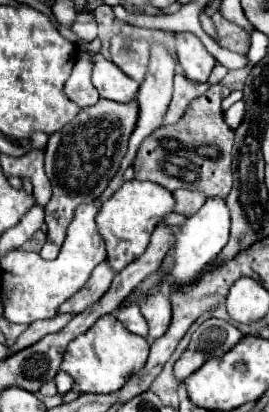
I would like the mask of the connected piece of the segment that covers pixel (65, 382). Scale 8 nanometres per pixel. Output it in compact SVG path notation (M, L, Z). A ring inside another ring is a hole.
M60 371L60 373L56 375L56 379L54 379L54 383L56 383L56 387L58 387L58 393L60 393L60 395L64 395L64 393L68 393L68 391L72 389L72 385L74 385L74 381L72 381L72 377L70 377L68 373L64 373L64 371Z

